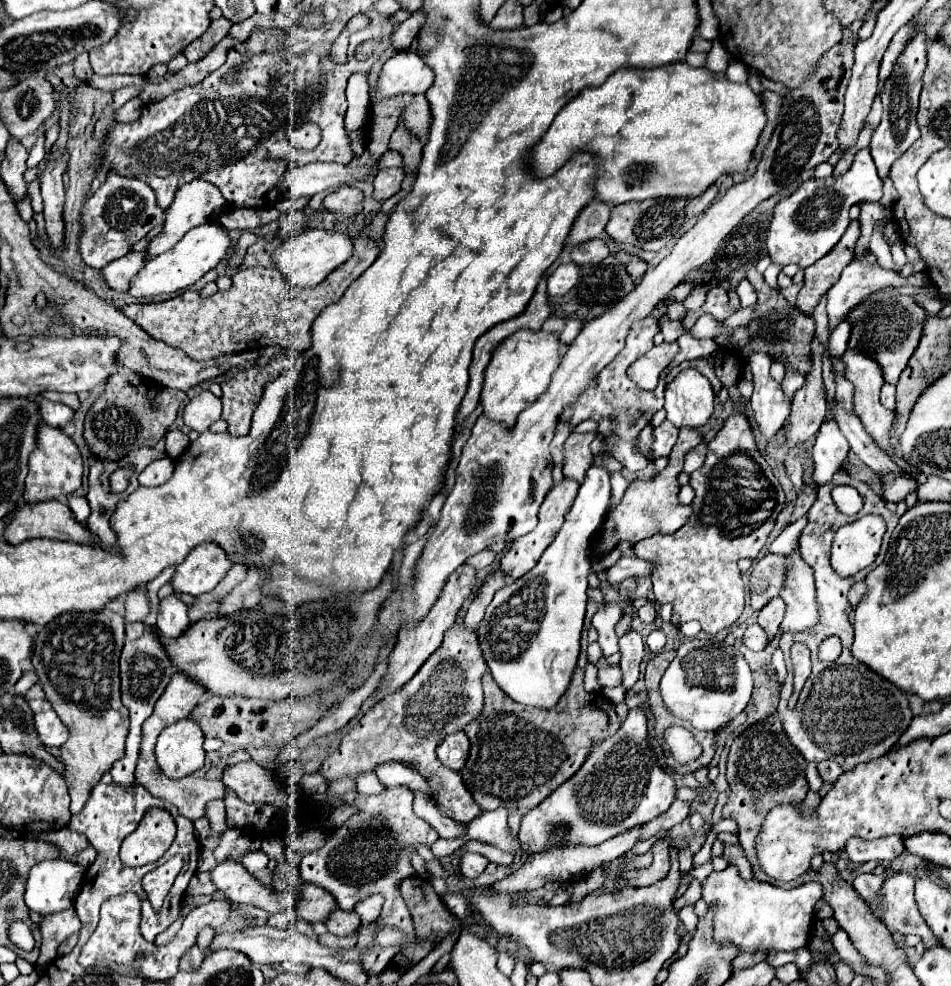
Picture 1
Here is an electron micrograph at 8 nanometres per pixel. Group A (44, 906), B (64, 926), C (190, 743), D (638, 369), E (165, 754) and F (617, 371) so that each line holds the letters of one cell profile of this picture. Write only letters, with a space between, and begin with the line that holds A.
A
B
C E
D
F

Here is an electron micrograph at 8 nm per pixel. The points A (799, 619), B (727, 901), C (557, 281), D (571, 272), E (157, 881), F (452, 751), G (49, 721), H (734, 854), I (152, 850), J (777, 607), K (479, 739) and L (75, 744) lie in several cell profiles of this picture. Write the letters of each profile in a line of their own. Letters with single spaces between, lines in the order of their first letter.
A
B
C D
E
F
G
H
I
J
K
L

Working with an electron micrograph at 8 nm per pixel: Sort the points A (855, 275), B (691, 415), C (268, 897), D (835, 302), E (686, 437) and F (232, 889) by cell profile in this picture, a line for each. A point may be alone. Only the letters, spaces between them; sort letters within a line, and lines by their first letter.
A D
B
C F
E

